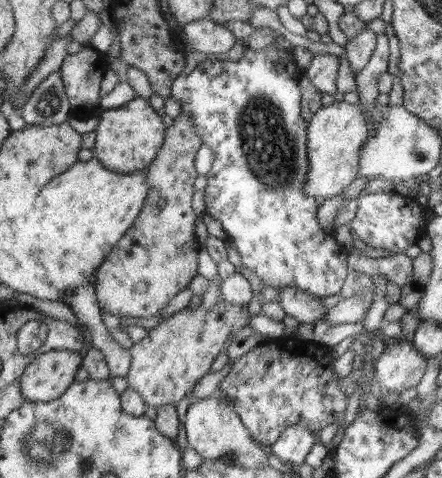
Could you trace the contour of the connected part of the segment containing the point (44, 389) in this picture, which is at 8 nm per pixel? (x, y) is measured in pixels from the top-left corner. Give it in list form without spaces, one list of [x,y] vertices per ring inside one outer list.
[[[53,349],[37,358],[34,358],[18,378],[20,380],[21,394],[25,402],[49,402],[60,398],[75,381],[75,374],[82,366],[82,357],[79,352],[69,349]]]

